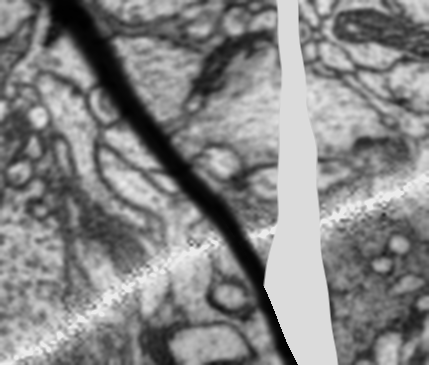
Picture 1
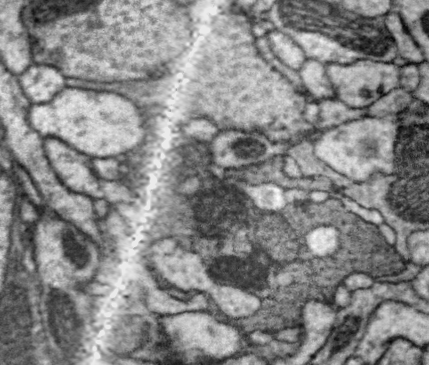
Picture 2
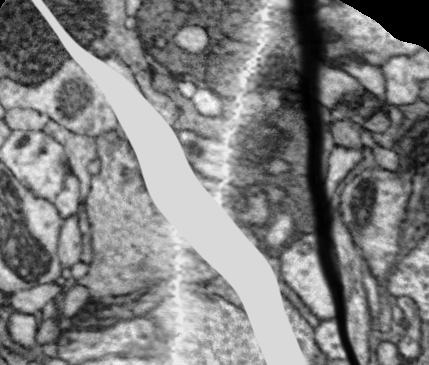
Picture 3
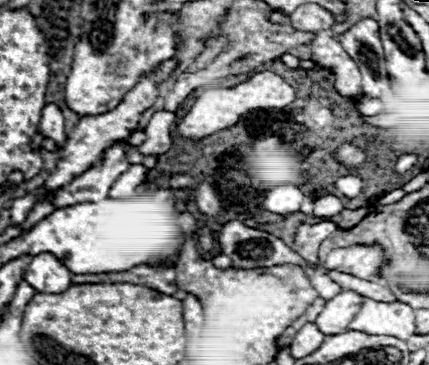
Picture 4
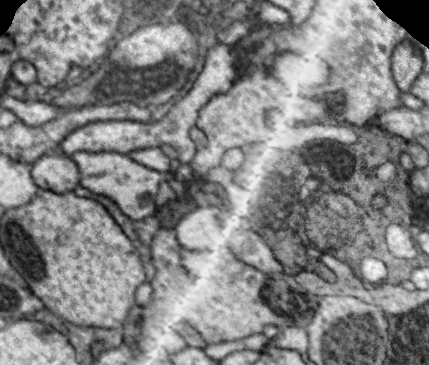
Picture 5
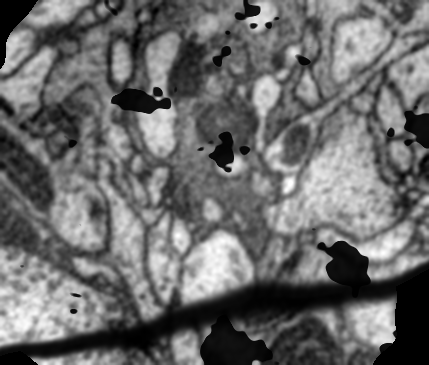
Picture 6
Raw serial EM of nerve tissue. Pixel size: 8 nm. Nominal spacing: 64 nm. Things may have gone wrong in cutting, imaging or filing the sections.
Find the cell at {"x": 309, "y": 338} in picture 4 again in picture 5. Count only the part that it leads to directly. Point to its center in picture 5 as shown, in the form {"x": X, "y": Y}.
{"x": 192, "y": 359}

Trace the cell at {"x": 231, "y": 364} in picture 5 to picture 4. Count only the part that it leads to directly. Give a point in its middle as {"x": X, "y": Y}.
{"x": 338, "y": 311}

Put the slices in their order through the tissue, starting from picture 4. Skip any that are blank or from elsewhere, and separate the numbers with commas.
4, 6, 2, 3, 1, 5

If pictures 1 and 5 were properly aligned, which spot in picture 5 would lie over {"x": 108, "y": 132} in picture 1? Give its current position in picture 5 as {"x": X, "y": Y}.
{"x": 75, "y": 159}

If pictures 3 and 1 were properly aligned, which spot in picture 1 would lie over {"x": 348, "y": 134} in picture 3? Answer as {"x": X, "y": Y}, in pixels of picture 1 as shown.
{"x": 168, "y": 312}

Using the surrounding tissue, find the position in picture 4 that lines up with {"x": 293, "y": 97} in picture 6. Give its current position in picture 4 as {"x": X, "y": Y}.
{"x": 296, "y": 224}

